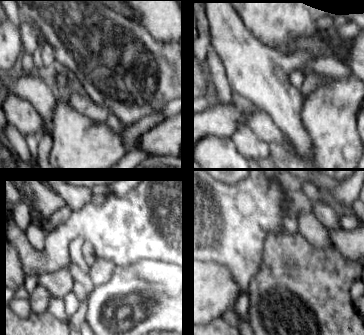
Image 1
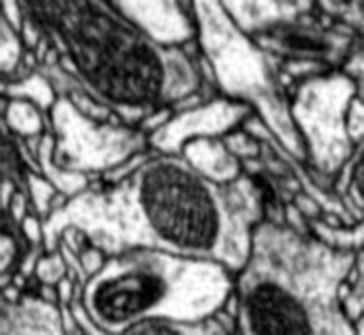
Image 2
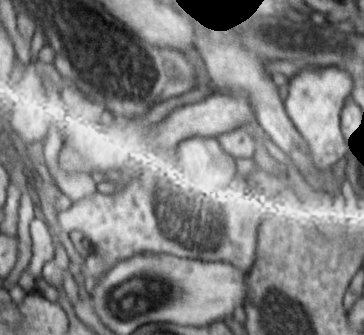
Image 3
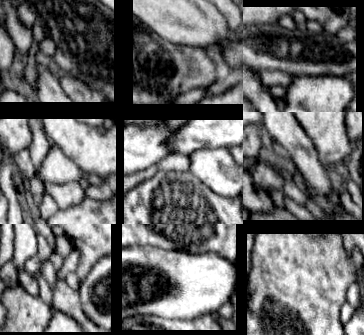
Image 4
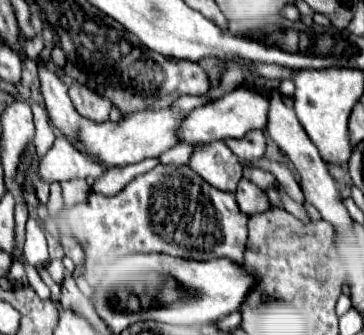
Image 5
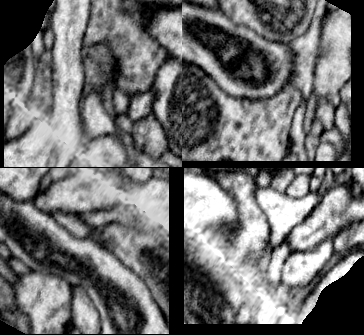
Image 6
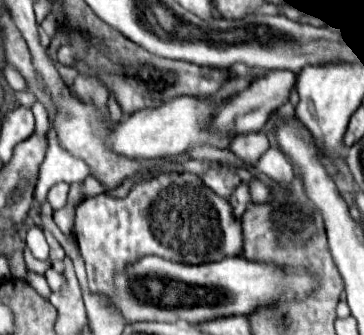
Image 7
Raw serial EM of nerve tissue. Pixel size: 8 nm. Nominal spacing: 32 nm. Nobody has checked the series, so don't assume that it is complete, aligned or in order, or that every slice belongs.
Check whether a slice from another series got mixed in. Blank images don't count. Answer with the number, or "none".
none

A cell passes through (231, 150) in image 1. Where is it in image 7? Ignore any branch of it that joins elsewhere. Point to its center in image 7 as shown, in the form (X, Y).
(222, 182)

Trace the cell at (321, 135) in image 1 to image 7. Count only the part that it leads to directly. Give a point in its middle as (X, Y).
(330, 93)

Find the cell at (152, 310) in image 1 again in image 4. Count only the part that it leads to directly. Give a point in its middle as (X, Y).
(135, 281)

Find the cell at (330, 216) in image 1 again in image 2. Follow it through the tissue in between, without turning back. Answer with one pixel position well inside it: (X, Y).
(308, 207)

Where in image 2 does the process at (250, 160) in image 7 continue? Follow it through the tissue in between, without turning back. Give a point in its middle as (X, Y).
(241, 144)

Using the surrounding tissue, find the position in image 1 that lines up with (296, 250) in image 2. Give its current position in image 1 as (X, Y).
(307, 253)

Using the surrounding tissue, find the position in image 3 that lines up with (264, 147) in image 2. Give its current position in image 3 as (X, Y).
(257, 145)

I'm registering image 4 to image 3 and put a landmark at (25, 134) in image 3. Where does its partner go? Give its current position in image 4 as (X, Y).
(12, 140)

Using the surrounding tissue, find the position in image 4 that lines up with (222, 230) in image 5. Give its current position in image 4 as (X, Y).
(215, 224)

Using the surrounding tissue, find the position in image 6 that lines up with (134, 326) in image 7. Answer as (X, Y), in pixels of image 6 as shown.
(279, 39)

